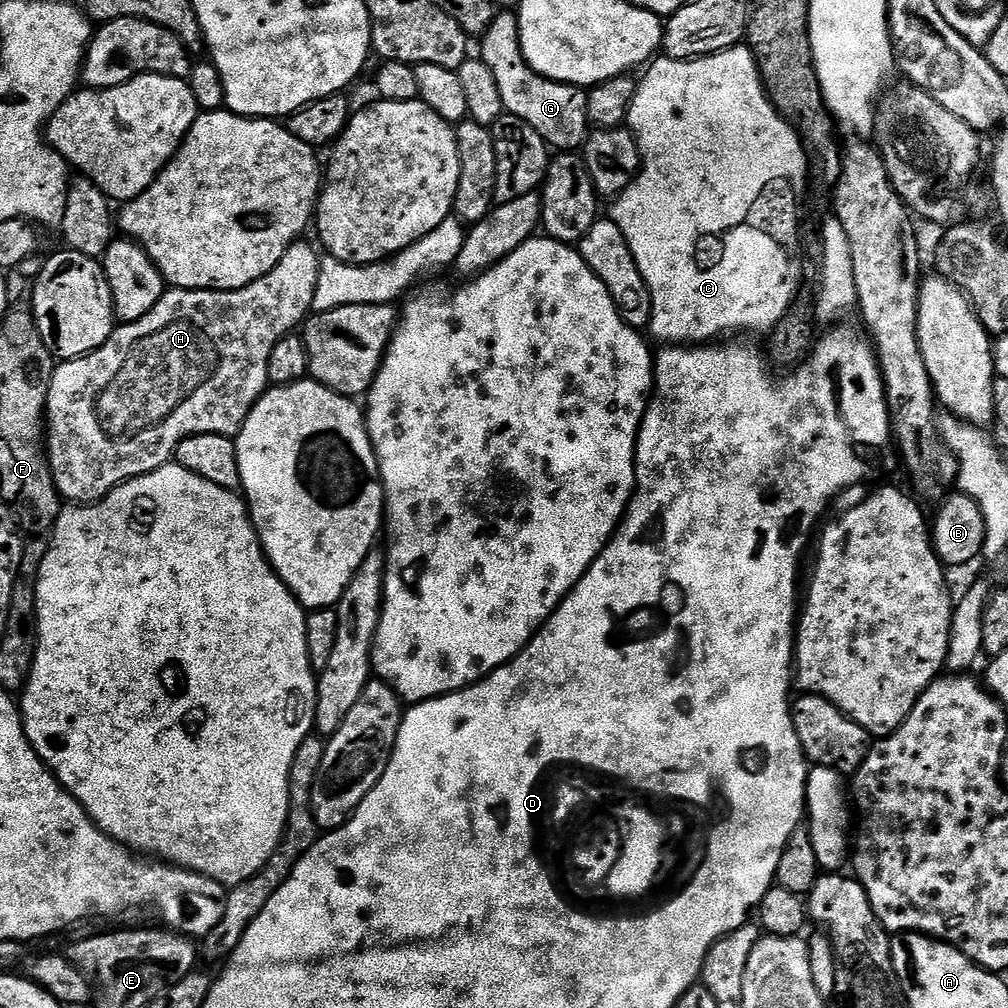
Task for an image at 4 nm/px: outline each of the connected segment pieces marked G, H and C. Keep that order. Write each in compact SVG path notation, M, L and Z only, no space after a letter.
M512 10L497 11L479 44L479 59L490 66L498 82L498 94L502 94L505 113L522 118L522 122L534 126L534 130L538 130L540 137L553 149L583 149L590 135L587 91L577 88L575 84L563 84L546 78L528 65L520 45L519 15Z
M304 243L291 244L286 250L286 254L282 254L278 266L274 266L274 270L270 270L270 274L250 282L250 286L245 288L239 288L233 292L189 290L186 288L165 291L158 306L154 306L154 310L150 310L150 314L146 314L146 318L138 318L138 322L120 324L113 331L111 339L98 350L91 352L90 355L80 356L77 360L65 360L55 365L46 409L46 451L48 464L52 468L52 477L56 483L56 490L65 501L76 506L83 506L103 500L118 485L125 484L127 480L132 480L136 476L158 470L163 464L169 463L175 457L176 447L188 436L197 436L198 434L218 434L233 438L239 436L240 428L246 422L250 410L260 401L260 397L269 387L270 350L274 350L274 346L282 337L295 333L312 312L314 290L318 286L318 270L322 256L319 251L316 253L310 245Z
M737 46L715 52L713 56L698 56L694 60L672 60L666 55L647 65L648 73L639 77L634 102L628 111L627 127L636 139L640 151L640 170L621 196L611 201L610 219L622 230L622 238L638 262L638 270L650 290L652 323L650 332L668 346L699 346L728 338L731 332L771 333L776 323L796 303L800 283L804 280L804 252L800 249L800 207L810 188L810 157L796 129L777 112L768 99L760 70L751 48Z

